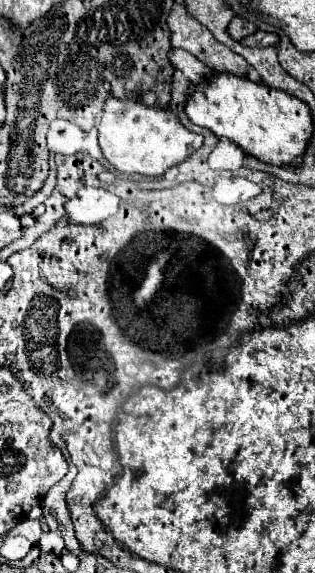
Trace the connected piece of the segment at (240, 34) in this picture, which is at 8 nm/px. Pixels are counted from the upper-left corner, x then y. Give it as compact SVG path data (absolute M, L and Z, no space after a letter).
M234 17L234 19L230 21L230 25L228 25L228 33L230 33L230 37L232 37L234 41L242 41L244 37L256 33L256 27L254 27L252 23L240 19L240 17Z

